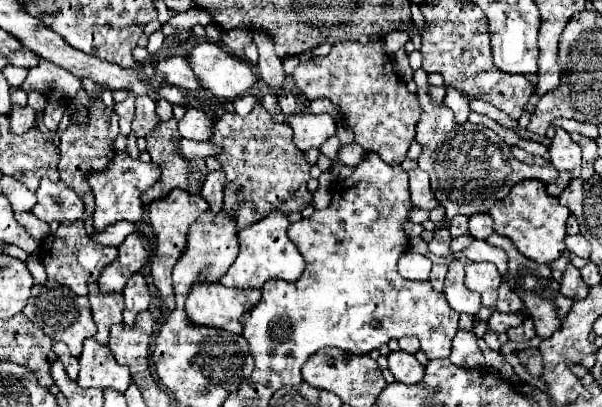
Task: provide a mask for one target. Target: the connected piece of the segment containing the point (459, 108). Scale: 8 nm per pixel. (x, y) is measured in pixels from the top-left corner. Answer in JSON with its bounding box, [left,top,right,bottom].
[444,88,470,124]

